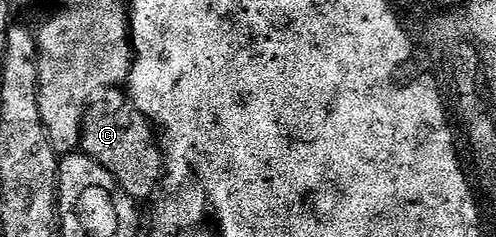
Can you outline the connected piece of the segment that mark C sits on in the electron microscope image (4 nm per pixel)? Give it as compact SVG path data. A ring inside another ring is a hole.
M107 88L102 93L103 99L92 101L83 115L83 131L79 134L82 153L109 171L131 198L154 199L165 173L163 147L157 131L122 89Z

